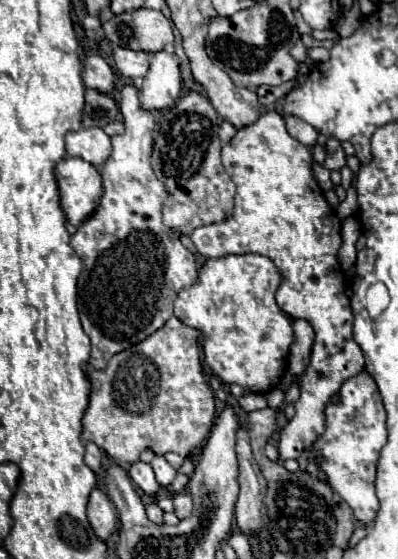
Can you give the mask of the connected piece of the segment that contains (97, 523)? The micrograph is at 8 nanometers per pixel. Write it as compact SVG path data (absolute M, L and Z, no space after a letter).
M93 490L89 496L89 504L87 504L87 518L89 524L95 532L95 536L105 542L113 530L115 530L115 508L111 504L111 500L101 492L101 490Z

